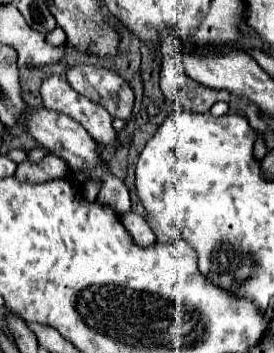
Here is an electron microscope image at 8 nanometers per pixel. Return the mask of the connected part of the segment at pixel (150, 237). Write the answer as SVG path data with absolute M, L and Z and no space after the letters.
M126 213L126 215L120 215L120 223L126 227L126 231L130 233L132 241L138 245L138 247L150 247L154 245L154 233L152 229L148 227L148 223L144 221L142 215L138 213Z

